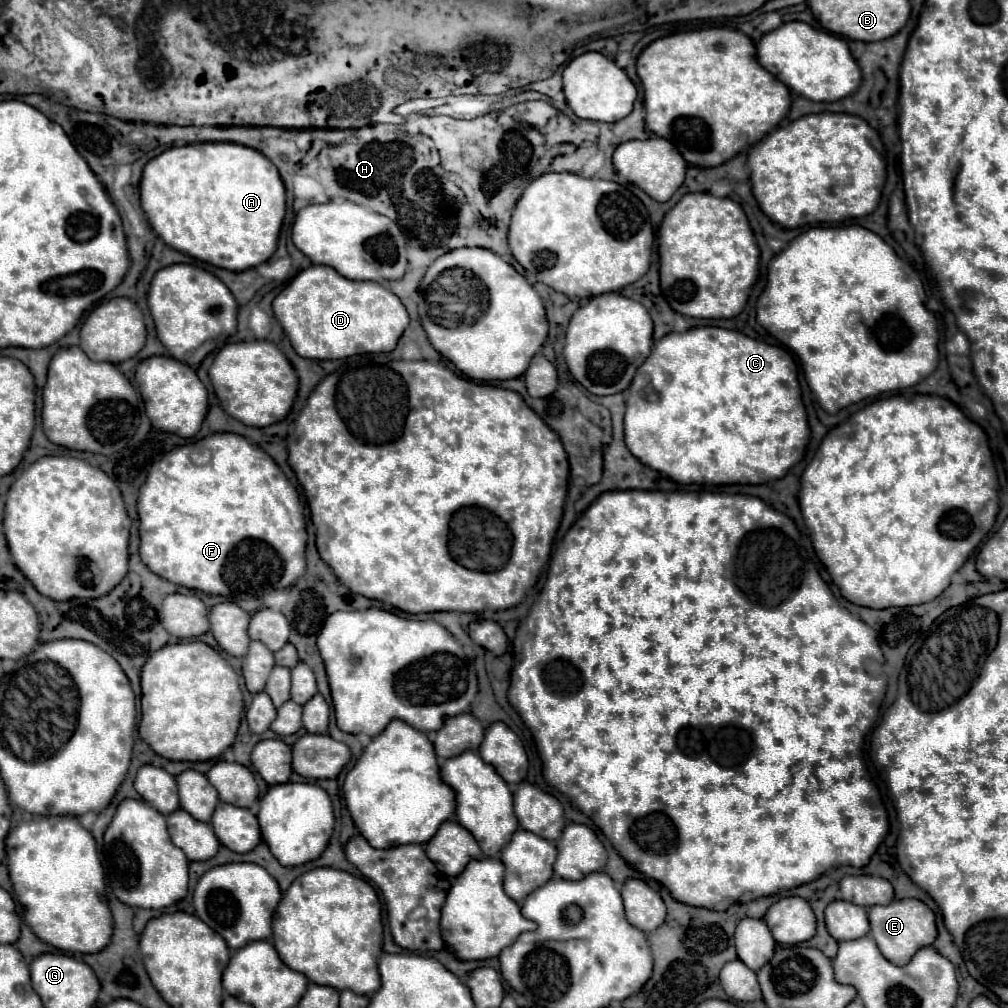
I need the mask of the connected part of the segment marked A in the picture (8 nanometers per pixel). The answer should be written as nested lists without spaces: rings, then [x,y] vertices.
[[[194,143],[184,145],[184,147],[172,147],[168,151],[164,151],[162,155],[154,157],[152,161],[146,163],[144,167],[144,175],[142,175],[142,181],[140,181],[140,201],[142,201],[142,209],[150,221],[150,225],[154,227],[154,231],[160,235],[160,239],[174,247],[176,251],[182,251],[198,261],[204,261],[204,263],[210,263],[214,267],[220,267],[220,269],[228,269],[228,271],[246,271],[246,269],[254,269],[258,267],[260,263],[268,261],[272,257],[272,253],[276,251],[276,245],[278,245],[278,233],[280,233],[280,227],[282,227],[282,219],[284,219],[284,213],[286,213],[286,193],[284,193],[284,183],[280,179],[280,173],[276,169],[276,165],[266,159],[260,151],[256,149],[250,149],[250,147],[244,147],[236,143]]]

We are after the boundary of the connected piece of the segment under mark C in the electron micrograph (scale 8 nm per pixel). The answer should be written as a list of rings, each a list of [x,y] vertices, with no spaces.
[[[694,327],[684,333],[670,333],[662,337],[660,341],[654,343],[654,349],[646,363],[638,367],[634,381],[630,385],[628,401],[626,401],[626,417],[624,417],[624,427],[626,427],[626,447],[632,451],[634,457],[638,457],[644,465],[660,471],[662,475],[678,481],[678,483],[702,483],[702,485],[732,485],[732,483],[768,483],[772,479],[780,479],[788,473],[792,465],[796,465],[806,449],[810,429],[808,429],[808,419],[806,411],[800,399],[800,385],[796,379],[796,363],[788,351],[776,345],[768,345],[764,341],[756,341],[746,337],[744,333],[732,331],[732,329],[720,329],[720,327]]]

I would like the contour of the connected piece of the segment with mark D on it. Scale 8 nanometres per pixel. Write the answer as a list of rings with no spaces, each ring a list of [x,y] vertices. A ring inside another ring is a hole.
[[[312,265],[300,271],[272,303],[294,351],[308,359],[344,359],[360,353],[388,353],[410,323],[402,301],[374,281],[350,281],[336,269]]]

